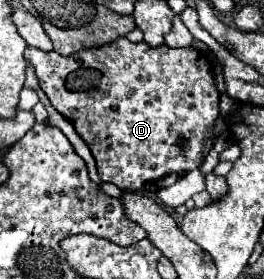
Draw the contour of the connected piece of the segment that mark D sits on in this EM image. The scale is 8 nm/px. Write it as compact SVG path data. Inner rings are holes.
M117 38L111 44L83 50L69 58L53 50L43 52L29 46L25 60L35 68L39 86L49 96L53 108L69 118L77 134L87 142L103 182L113 182L121 190L141 190L143 184L159 180L169 172L199 168L213 146L211 126L219 118L219 92L213 82L211 58L191 46L169 48L161 44L151 48L145 42L133 44L127 38Z

